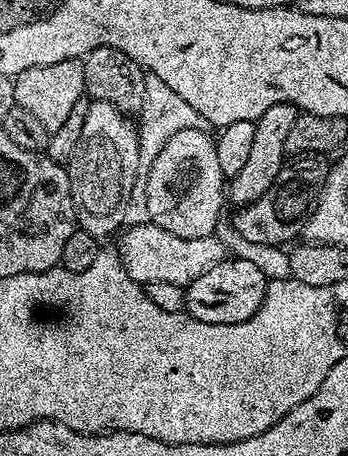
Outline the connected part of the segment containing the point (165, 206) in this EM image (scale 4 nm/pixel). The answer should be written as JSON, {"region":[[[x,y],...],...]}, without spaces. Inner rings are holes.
{"region":[[[203,128],[181,130],[179,134],[174,134],[169,142],[166,142],[162,147],[161,152],[154,159],[152,169],[145,177],[147,184],[143,188],[143,200],[147,203],[147,216],[146,219],[152,224],[161,226],[161,230],[169,230],[169,234],[177,234],[177,238],[205,238],[206,236],[216,235],[217,229],[215,227],[219,224],[219,215],[223,212],[223,200],[225,204],[225,177],[221,174],[221,165],[217,162],[217,150],[215,149],[215,141],[209,135],[206,136],[206,131]]]}

